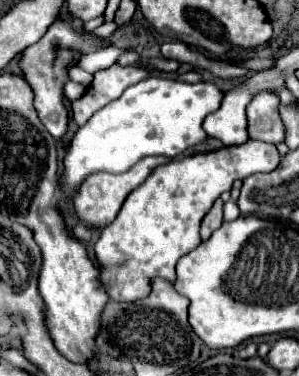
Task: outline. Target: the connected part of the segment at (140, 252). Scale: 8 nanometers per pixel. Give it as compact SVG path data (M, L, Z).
M249 139L243 146L195 154L155 168L151 176L127 196L117 218L101 230L95 242L95 256L99 264L103 264L101 280L109 296L119 302L131 302L150 294L151 278L155 276L173 282L179 258L201 244L199 224L213 202L225 190L231 190L237 178L243 180L251 174L273 172L279 160L281 156L275 144Z

